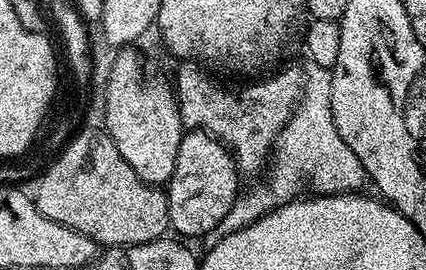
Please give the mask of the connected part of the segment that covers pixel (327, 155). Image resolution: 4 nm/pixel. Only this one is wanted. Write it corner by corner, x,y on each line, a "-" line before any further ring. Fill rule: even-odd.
307,61
305,65
302,70
305,82
300,101
272,144
272,154
264,174
266,178
264,186
256,186
248,194
243,193
236,198
234,204
230,206
229,213
218,222
214,230
208,231
201,237
200,242
204,244
205,249
213,248
222,239
253,224
259,217
272,212
274,208
280,208
289,201
297,199
301,195
300,190
304,182
308,179
317,195
357,193
363,189
361,188
363,184
367,183
365,167
354,154
354,150
343,141
334,124
331,69
318,66
312,61

